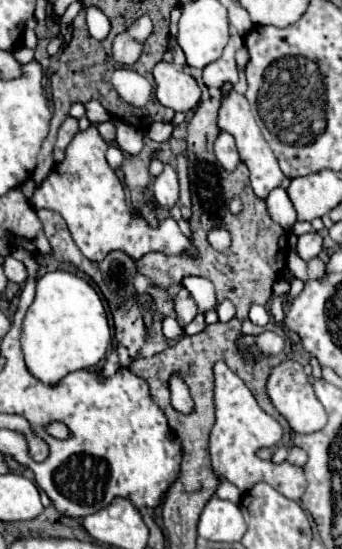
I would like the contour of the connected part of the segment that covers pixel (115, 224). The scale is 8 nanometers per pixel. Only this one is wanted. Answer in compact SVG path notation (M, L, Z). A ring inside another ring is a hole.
M95 125L87 131L79 131L71 141L65 159L55 165L49 177L35 189L29 205L33 209L57 211L65 219L79 251L97 263L103 261L107 253L117 249L129 253L133 259L141 259L153 251L161 251L165 255L181 255L189 251L191 257L197 257L199 251L179 231L177 221L163 221L159 227L149 227L143 217L131 215L123 197L123 185L119 183L115 171L107 165L107 147L109 145L103 141Z

